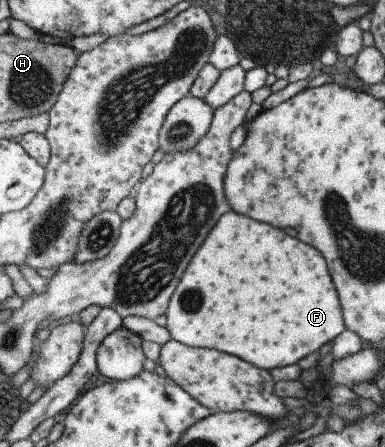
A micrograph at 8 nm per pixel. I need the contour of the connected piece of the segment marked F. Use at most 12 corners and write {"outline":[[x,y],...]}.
{"outline":[[234,211],[166,327],[268,371],[345,328],[314,247]]}

